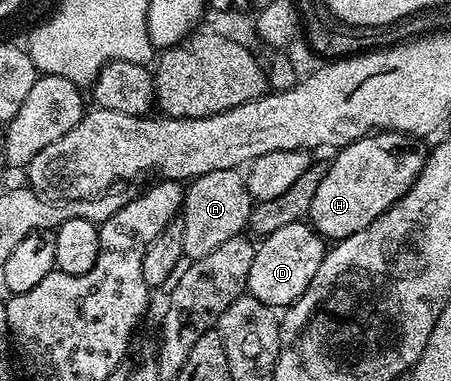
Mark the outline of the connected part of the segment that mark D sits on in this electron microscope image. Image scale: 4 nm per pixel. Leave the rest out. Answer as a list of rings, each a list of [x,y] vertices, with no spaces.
[[[290,222],[290,226],[274,230],[274,234],[259,241],[254,254],[254,266],[250,266],[247,295],[277,310],[287,308],[301,296],[306,286],[310,286],[314,274],[318,274],[318,266],[322,266],[325,251],[326,241],[311,223]]]

